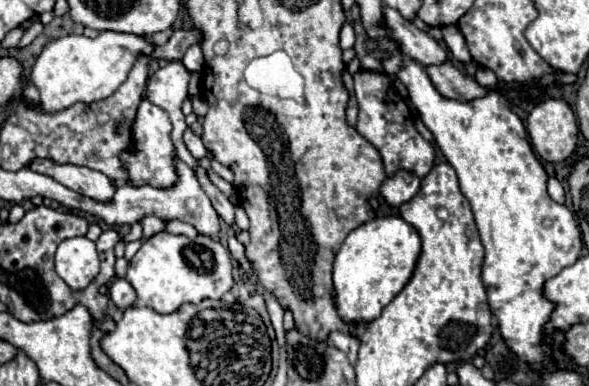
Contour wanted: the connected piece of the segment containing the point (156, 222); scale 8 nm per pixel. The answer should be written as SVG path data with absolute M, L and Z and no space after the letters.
M149 214L149 216L143 216L139 220L139 224L143 228L143 240L149 240L151 236L155 236L155 234L159 234L159 232L165 230L167 220L163 220L163 218L155 216L155 214Z

